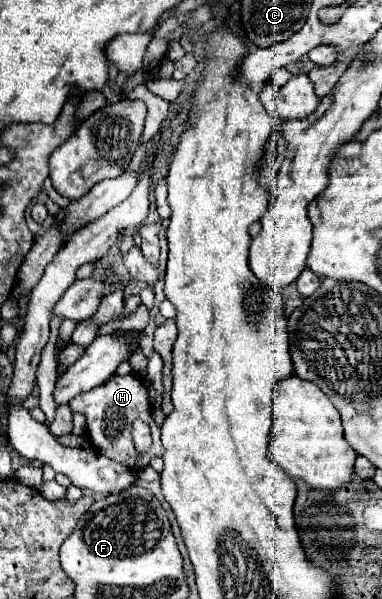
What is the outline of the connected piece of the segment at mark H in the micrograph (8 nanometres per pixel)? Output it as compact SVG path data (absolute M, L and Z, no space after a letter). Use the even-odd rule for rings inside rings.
M133 373L121 377L113 375L105 385L95 387L87 393L77 395L69 403L73 413L83 413L87 419L87 435L91 439L91 445L105 457L123 463L129 469L145 469L155 457L163 457L163 445L161 445L161 427L153 421L151 417L151 405L147 399L147 387L141 379L137 379ZM133 419L143 419L151 427L151 437L153 437L153 449L145 457L137 457L131 441L131 423Z

